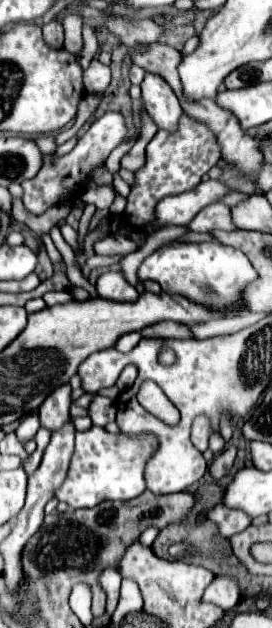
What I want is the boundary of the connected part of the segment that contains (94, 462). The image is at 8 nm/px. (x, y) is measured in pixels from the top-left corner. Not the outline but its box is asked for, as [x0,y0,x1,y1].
[56,426,152,508]

